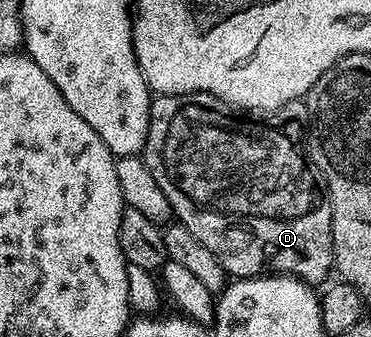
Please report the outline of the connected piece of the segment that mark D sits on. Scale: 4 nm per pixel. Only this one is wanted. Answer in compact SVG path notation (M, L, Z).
M187 93L186 95L174 95L165 97L156 95L152 98L150 107L150 123L148 134L144 144L142 160L144 166L154 175L158 187L162 187L162 195L166 195L168 208L174 214L175 220L202 243L202 247L208 248L214 259L222 263L222 267L229 275L236 279L246 277L259 277L261 275L287 275L298 277L301 281L317 283L316 281L327 282L328 272L331 274L334 269L332 260L332 208L328 198L328 187L324 184L324 178L320 176L312 158L307 156L302 148L302 142L306 137L306 105L303 100L291 101L290 104L261 115L256 111L245 111L235 107L222 107L214 95L209 93Z

